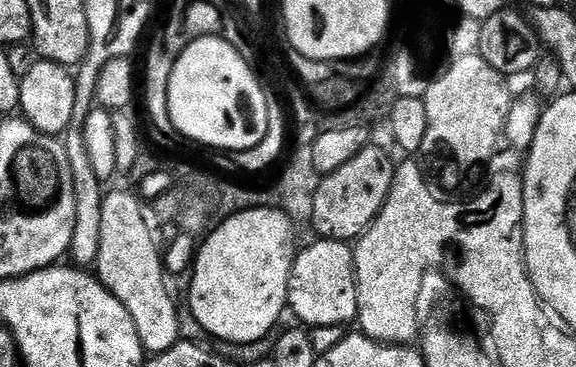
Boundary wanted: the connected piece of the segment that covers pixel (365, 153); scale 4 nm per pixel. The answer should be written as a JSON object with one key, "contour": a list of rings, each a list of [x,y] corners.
{"contour":[[[370,143],[355,155],[355,159],[351,159],[351,163],[343,163],[339,171],[324,174],[313,191],[315,207],[311,228],[317,232],[316,236],[331,241],[356,242],[380,215],[391,191],[394,168],[395,161],[376,143]]]}

